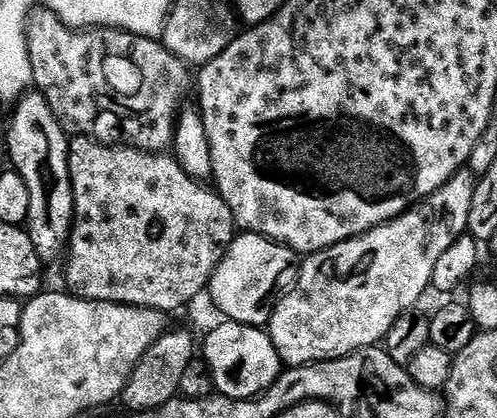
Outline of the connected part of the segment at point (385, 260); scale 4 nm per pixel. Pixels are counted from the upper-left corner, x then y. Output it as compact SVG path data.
M462 170L453 175L443 187L434 192L433 195L422 200L420 204L412 207L409 211L404 212L402 216L398 216L395 220L388 220L385 224L365 232L362 236L356 236L350 240L339 242L335 246L325 248L322 252L315 252L306 255L300 261L297 280L293 283L292 288L277 301L273 316L269 319L267 331L271 342L275 346L275 350L279 354L282 365L298 368L304 364L314 364L320 360L338 360L340 356L349 356L352 352L359 351L360 348L372 348L380 345L386 334L391 330L391 326L404 314L414 307L413 304L426 291L430 291L433 275L435 274L435 262L439 262L439 258L447 250L447 246L451 246L451 242L458 236L466 235L469 226L469 215L471 214L471 202L473 201L473 189L475 187L475 177L472 172Z

